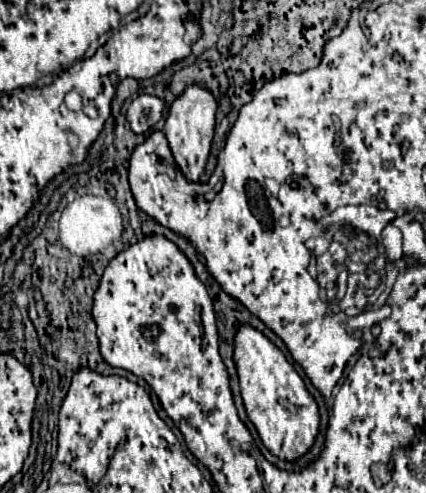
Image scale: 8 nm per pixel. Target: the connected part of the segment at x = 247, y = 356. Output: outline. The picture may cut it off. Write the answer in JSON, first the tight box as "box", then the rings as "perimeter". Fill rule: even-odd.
{"box":[234,326,320,462],"perimeter":[[[242,326],[234,338],[234,362],[240,378],[240,392],[250,422],[256,426],[262,444],[280,460],[294,462],[304,456],[320,434],[320,412],[304,380],[286,356],[258,330]]]}

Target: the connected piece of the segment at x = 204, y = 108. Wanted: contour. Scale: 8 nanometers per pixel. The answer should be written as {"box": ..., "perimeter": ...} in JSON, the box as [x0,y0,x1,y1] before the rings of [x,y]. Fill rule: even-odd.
{"box":[164,84,216,182],"perimeter":[[[192,84],[190,88],[186,88],[186,92],[182,96],[178,96],[170,106],[164,134],[168,138],[170,150],[174,154],[174,160],[178,164],[180,172],[190,182],[200,182],[200,176],[204,174],[206,160],[210,156],[212,136],[214,136],[214,112],[216,112],[214,96],[200,84]]]}

